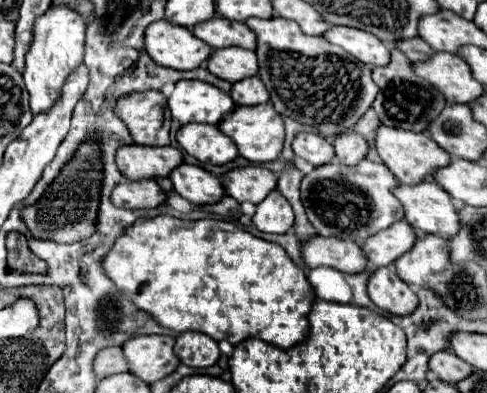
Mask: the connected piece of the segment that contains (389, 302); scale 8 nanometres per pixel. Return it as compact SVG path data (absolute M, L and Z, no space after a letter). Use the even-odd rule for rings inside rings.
M391 268L375 270L367 288L373 304L389 314L407 316L419 306L415 292Z

